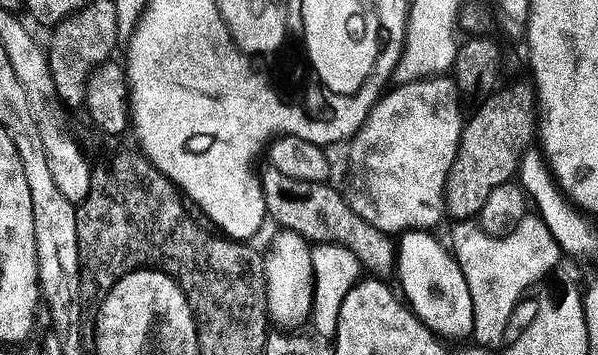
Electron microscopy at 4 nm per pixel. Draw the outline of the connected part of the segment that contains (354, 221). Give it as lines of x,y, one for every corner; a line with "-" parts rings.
269,167
261,175
261,186
266,200
268,215
271,221
278,223
281,229
295,232
303,236
309,243
325,246
342,246
354,252
361,267
368,270
369,275
380,280
393,277
396,268
398,246
389,235
374,228
348,203
347,197
340,194
331,184
309,183
292,180
274,167

